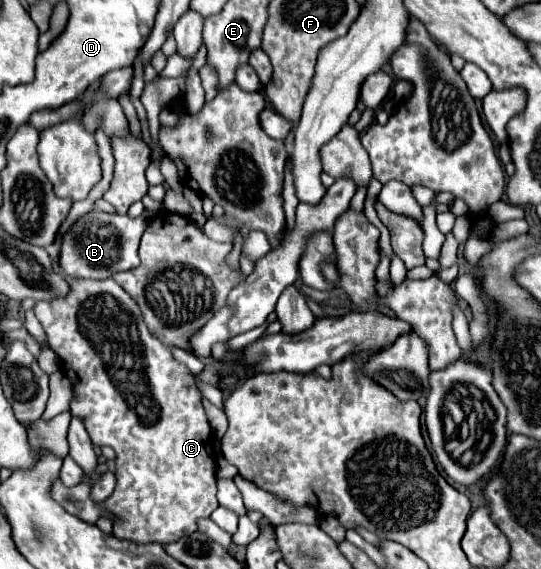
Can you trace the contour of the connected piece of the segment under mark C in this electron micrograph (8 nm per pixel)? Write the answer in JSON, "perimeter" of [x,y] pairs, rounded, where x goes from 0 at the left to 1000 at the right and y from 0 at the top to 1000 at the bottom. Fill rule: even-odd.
{"perimeter":[[[118,483],[122,497],[126,497],[126,515],[118,522],[104,522],[92,525],[85,533],[67,533],[63,536],[63,550],[70,557],[70,564],[78,568],[85,589],[89,589],[89,603],[96,610],[96,617],[111,627],[111,641],[118,649],[118,656],[129,663],[133,670],[133,656],[140,656],[137,670],[133,670],[133,684],[137,684],[137,701],[133,701],[133,729],[152,733],[152,740],[159,743],[159,754],[166,761],[166,772],[174,782],[203,782],[214,793],[214,856],[207,863],[203,873],[196,873],[192,880],[177,880],[181,891],[203,898],[203,905],[211,909],[211,940],[222,947],[240,947],[251,954],[274,954],[274,951],[292,951],[292,954],[322,954],[351,937],[362,933],[362,916],[373,909],[388,909],[388,902],[396,898],[396,888],[403,888],[399,877],[399,793],[392,782],[392,757],[373,715],[373,694],[359,677],[359,663],[348,656],[348,649],[333,638],[322,634],[314,610],[307,610],[303,603],[296,603],[292,596],[285,596],[285,589],[277,589],[274,575],[266,571],[262,550],[255,543],[255,533],[211,494],[211,490],[148,490],[148,487],[126,487]]]}

